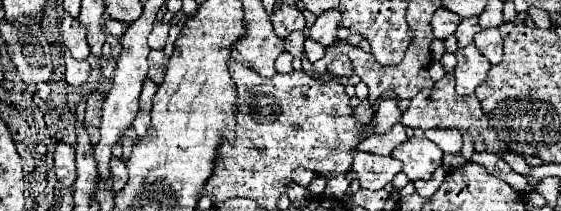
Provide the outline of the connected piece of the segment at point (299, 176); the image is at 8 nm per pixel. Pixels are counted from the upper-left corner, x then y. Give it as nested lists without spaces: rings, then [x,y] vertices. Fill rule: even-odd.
[[[295,169],[293,171],[293,181],[301,187],[309,187],[311,185],[311,179],[315,177],[313,171],[307,171],[307,169]]]

